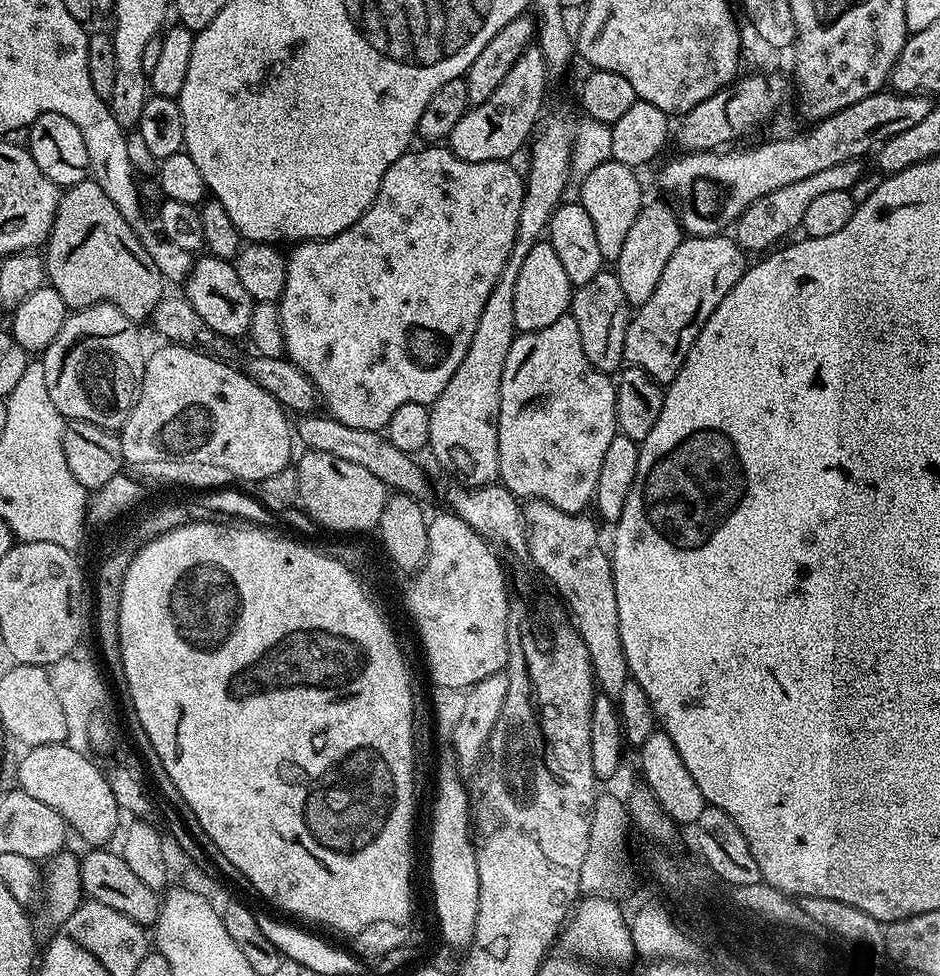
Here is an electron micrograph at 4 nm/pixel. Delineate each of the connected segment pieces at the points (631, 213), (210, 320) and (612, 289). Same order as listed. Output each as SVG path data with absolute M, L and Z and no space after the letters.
M611 159L602 162L602 166L594 166L594 170L590 170L590 174L586 174L579 181L578 202L584 207L586 214L590 214L594 234L598 237L598 250L602 250L605 262L614 262L618 254L622 254L626 234L630 234L630 226L634 226L640 209L646 203L644 188L636 176L639 176L637 169Z
M211 254L201 255L193 263L182 292L190 306L194 306L194 314L198 314L198 318L202 318L204 325L217 337L247 337L254 302L242 287L238 270L232 260L223 260Z
M602 270L590 278L590 282L575 285L570 314L578 322L578 335L582 338L582 350L586 358L599 372L615 373L625 363L624 347L630 319L630 305L622 294L615 271Z

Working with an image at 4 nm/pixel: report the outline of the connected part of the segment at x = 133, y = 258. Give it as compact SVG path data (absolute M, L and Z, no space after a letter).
M91 178L63 189L42 259L47 283L58 290L62 302L69 310L89 308L91 304L113 304L122 310L122 314L126 314L126 318L141 322L151 317L158 302L166 295L164 275L158 266L154 266L154 262L150 262L150 254L146 254L139 235L133 232L132 225L126 223L122 214L118 214L118 208L114 202L110 202L110 198L106 198L102 186L98 186L98 182Z

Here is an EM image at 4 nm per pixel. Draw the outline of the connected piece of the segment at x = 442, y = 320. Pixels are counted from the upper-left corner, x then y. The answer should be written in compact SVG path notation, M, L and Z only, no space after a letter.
M424 146L421 152L416 151L405 152L402 158L398 158L398 162L394 162L394 166L386 170L374 202L366 214L354 222L354 226L328 240L297 243L293 247L296 249L292 253L289 251L286 256L286 286L280 295L278 307L287 359L296 364L298 370L306 373L310 382L314 382L320 392L323 411L333 420L340 420L346 426L354 426L358 430L379 432L387 429L390 417L394 410L398 410L398 406L406 406L406 402L431 406L438 394L446 390L446 382L454 378L454 370L458 370L462 358L466 358L466 350L470 350L470 338L474 338L474 329L478 327L478 317L486 307L486 298L490 298L490 290L494 290L494 282L498 282L498 274L502 274L502 266L506 266L506 258L510 258L510 250L516 241L524 180L509 161L466 162L453 154L447 146Z

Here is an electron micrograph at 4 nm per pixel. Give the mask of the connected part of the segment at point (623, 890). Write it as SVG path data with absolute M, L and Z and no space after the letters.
M597 795L592 808L592 825L586 858L582 862L580 887L594 896L621 898L632 888L632 860L628 857L628 828L630 817L628 805L616 796Z

